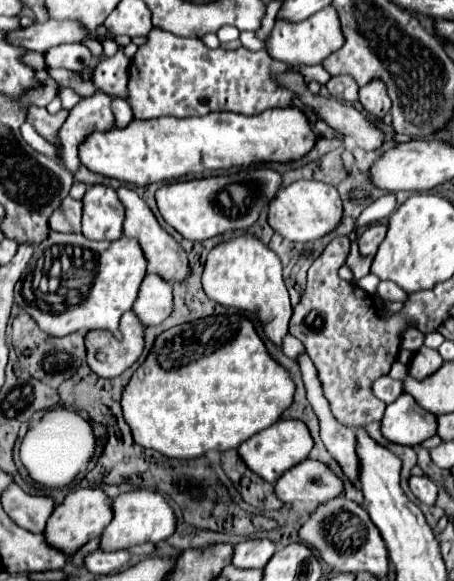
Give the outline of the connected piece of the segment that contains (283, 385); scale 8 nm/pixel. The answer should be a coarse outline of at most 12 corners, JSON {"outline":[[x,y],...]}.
{"outline":[[253,323],[163,331],[123,389],[137,445],[237,449],[295,385]]}

